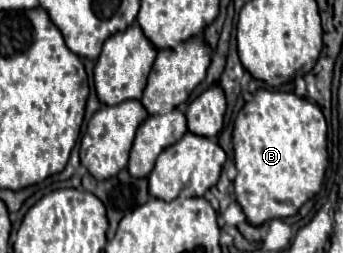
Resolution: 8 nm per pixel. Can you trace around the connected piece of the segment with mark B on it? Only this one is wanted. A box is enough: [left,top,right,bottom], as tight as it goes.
[233,88,327,226]

